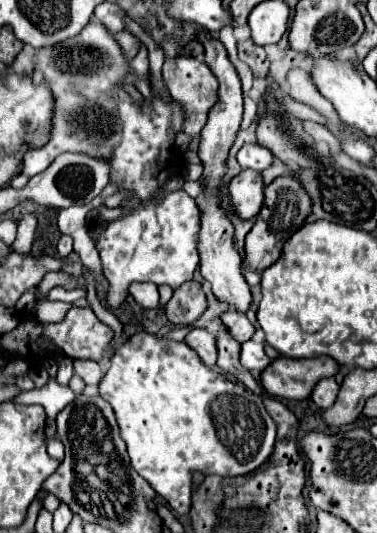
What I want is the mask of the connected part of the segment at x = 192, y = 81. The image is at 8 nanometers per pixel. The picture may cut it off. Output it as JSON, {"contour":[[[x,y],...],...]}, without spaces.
{"contour":[[[177,56],[177,58],[165,58],[163,64],[163,82],[169,90],[169,94],[179,100],[185,108],[185,132],[189,136],[197,136],[201,128],[207,122],[207,112],[209,108],[217,102],[217,80],[213,78],[211,70],[207,68],[205,62],[189,56]]]}

